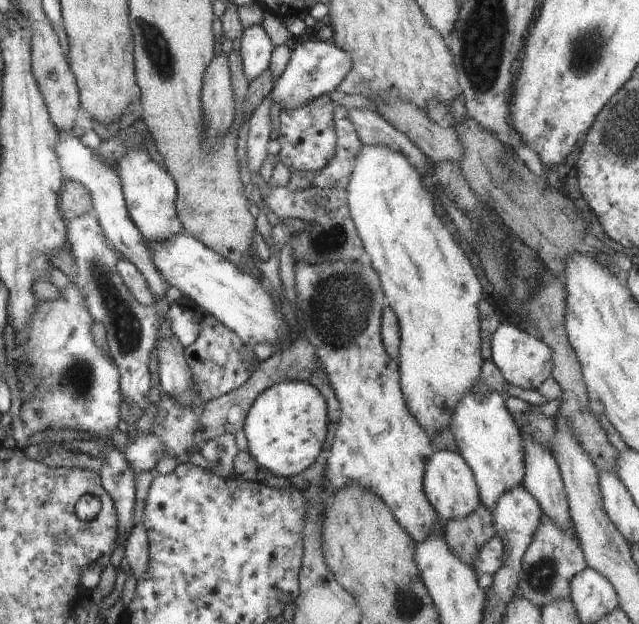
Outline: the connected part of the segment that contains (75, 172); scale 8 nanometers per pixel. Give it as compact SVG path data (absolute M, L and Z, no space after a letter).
M58 133L56 155L58 155L58 161L60 161L62 167L63 179L82 183L88 189L88 193L92 195L92 213L95 214L109 247L115 250L119 256L130 261L142 273L142 277L146 279L148 289L154 295L154 301L156 303L162 301L169 285L164 281L162 273L156 269L156 265L152 261L149 241L138 231L138 228L129 217L118 174L114 169L110 169L108 165L104 165L96 157L94 150L82 143L81 137L74 137L72 133Z

